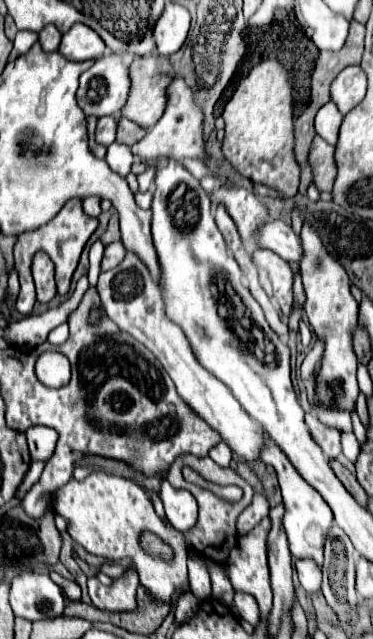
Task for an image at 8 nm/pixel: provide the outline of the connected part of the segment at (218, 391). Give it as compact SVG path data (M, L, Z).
M127 252L127 258L119 266L99 274L97 292L101 296L101 304L107 316L123 332L131 334L137 342L141 342L145 348L149 348L157 356L157 360L163 364L163 368L171 376L179 396L187 402L187 406L191 406L191 410L195 410L201 418L205 418L207 424L211 424L221 434L223 442L233 452L237 452L245 462L257 460L259 450L263 446L265 430L259 426L259 422L249 418L249 414L241 408L241 404L235 400L231 390L223 386L223 382L219 382L211 372L207 372L197 362L183 330L167 318L161 288L155 286L155 282L151 282L149 270L143 266L143 262L139 262L135 254Z

